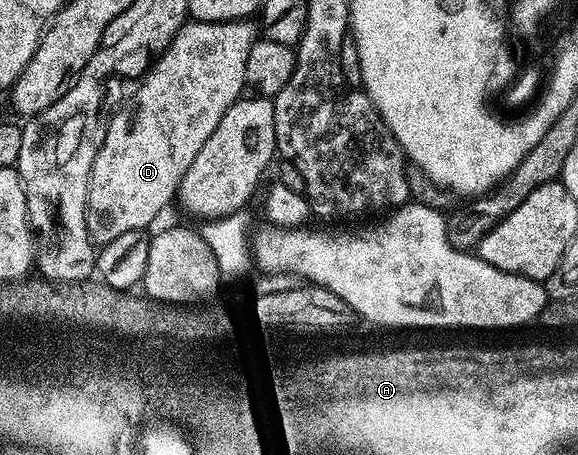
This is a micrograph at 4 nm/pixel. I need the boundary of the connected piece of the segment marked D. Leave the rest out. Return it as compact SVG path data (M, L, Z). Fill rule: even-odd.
M248 20L185 22L172 43L157 57L160 59L153 64L128 106L121 105L108 121L106 140L102 140L102 148L98 148L98 156L94 156L88 185L86 220L93 243L103 244L126 232L148 230L151 222L171 204L172 198L174 202L180 192L182 176L186 176L190 164L194 164L194 156L198 156L202 144L210 140L214 128L218 128L218 120L226 116L226 108L245 93L246 56L256 41L257 27Z

